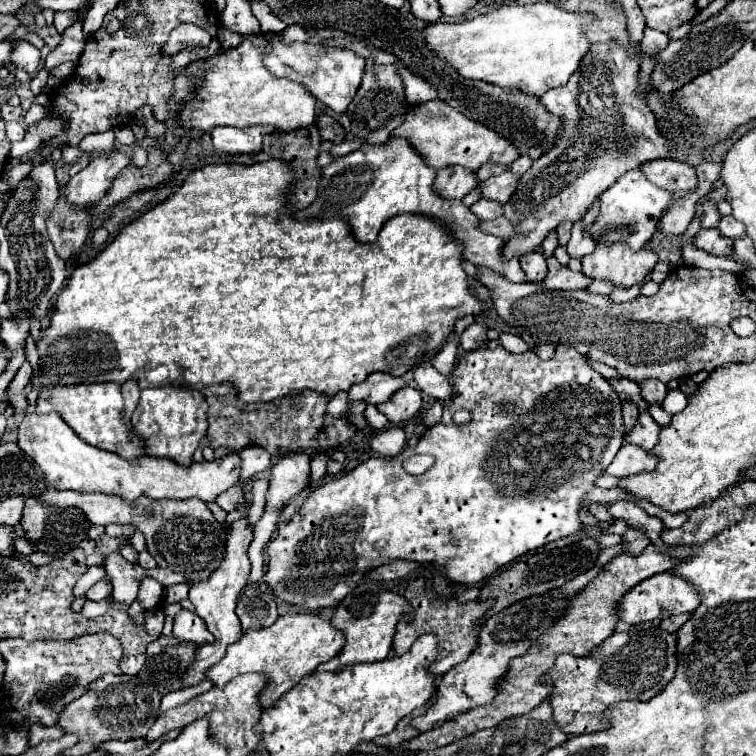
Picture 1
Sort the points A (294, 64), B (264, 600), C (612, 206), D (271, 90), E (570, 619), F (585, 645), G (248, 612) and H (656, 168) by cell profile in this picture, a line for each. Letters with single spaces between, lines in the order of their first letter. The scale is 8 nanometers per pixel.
A
B G
C
D
E F
H

